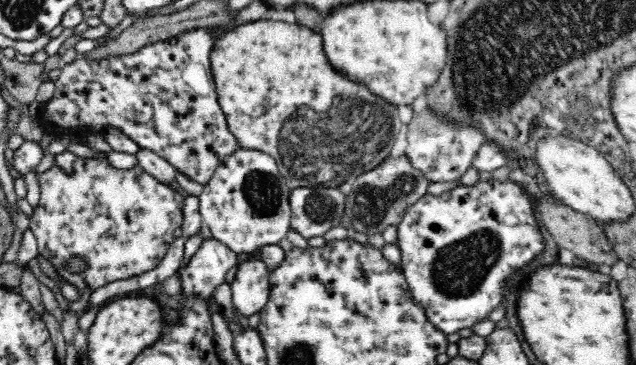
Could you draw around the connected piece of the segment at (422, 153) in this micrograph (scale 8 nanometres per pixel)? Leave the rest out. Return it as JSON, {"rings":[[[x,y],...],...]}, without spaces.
{"rings":[[[427,110],[414,115],[408,127],[409,145],[404,156],[429,183],[453,182],[457,178],[460,179],[471,167],[471,162],[479,148],[486,142],[486,139],[482,138],[482,134],[473,128],[456,130],[451,125],[445,125],[439,119],[435,119]]]}

